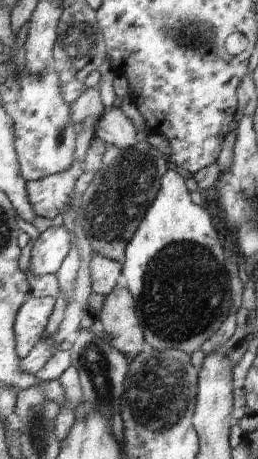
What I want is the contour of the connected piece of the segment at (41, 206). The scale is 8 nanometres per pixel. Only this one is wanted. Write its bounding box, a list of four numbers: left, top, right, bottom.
[27,159,82,218]

